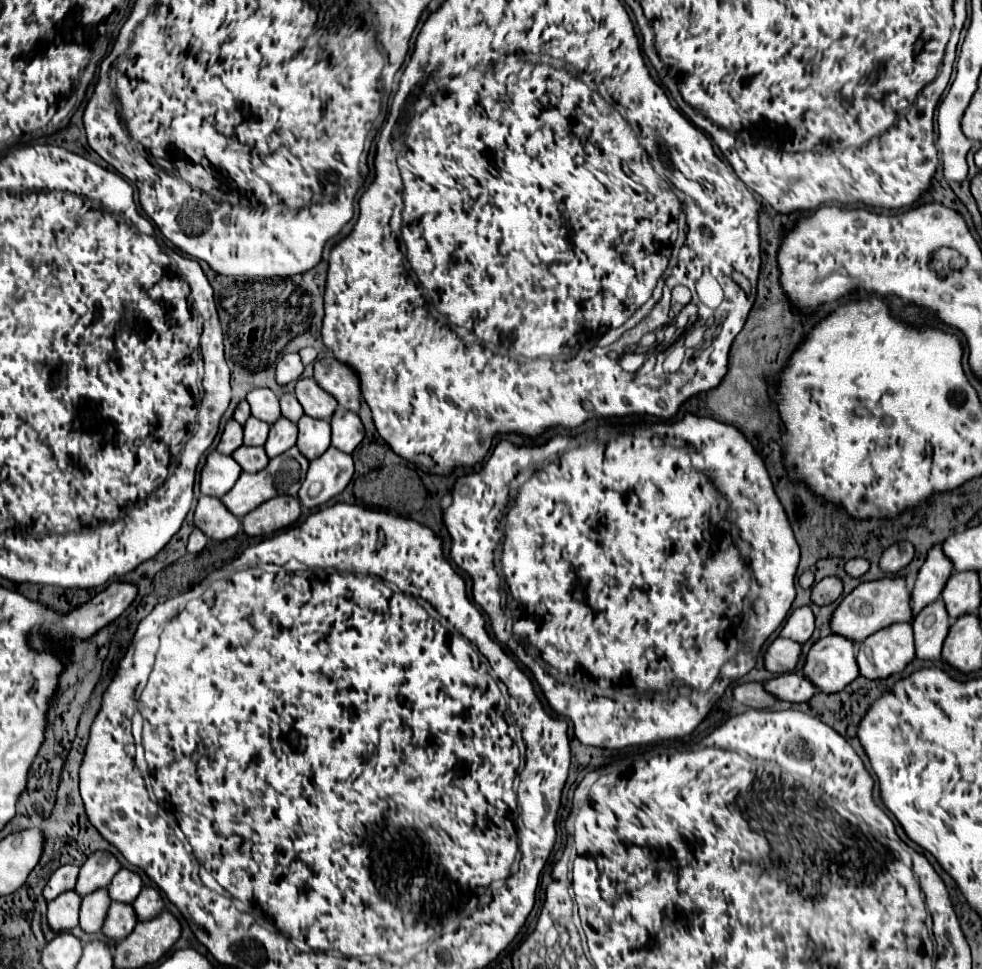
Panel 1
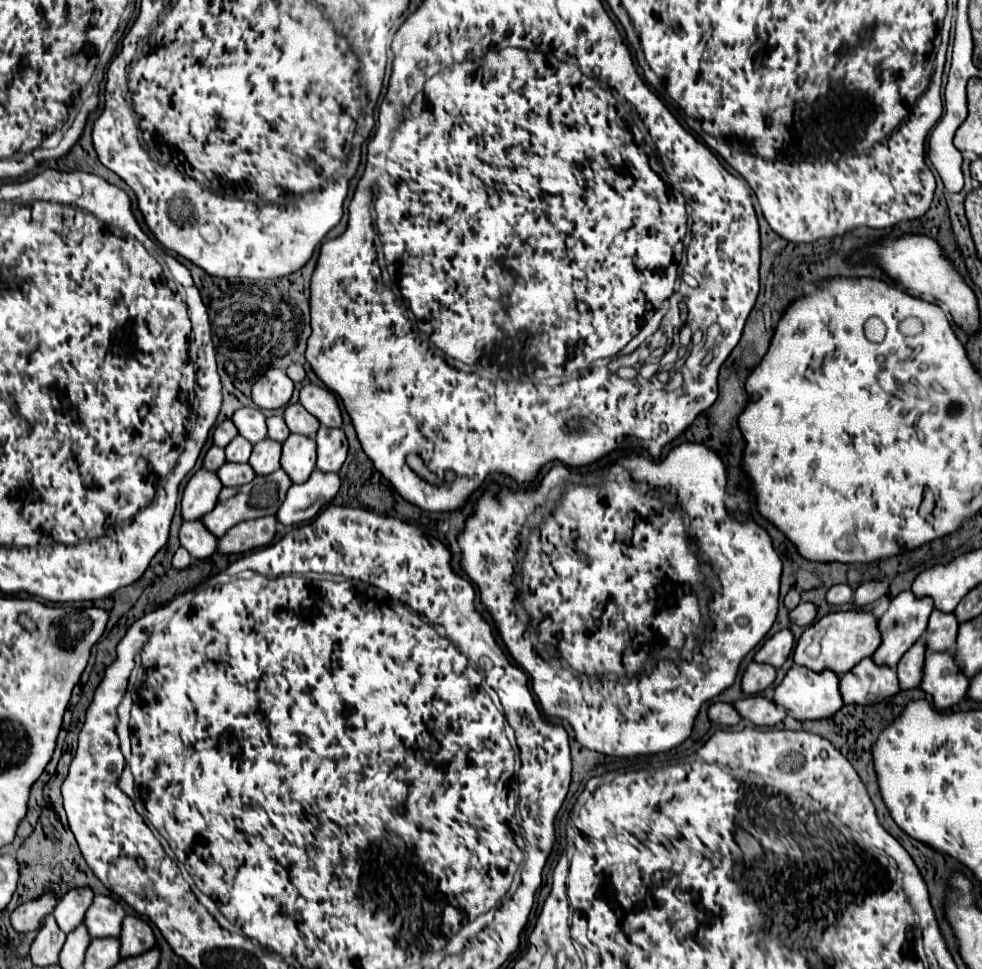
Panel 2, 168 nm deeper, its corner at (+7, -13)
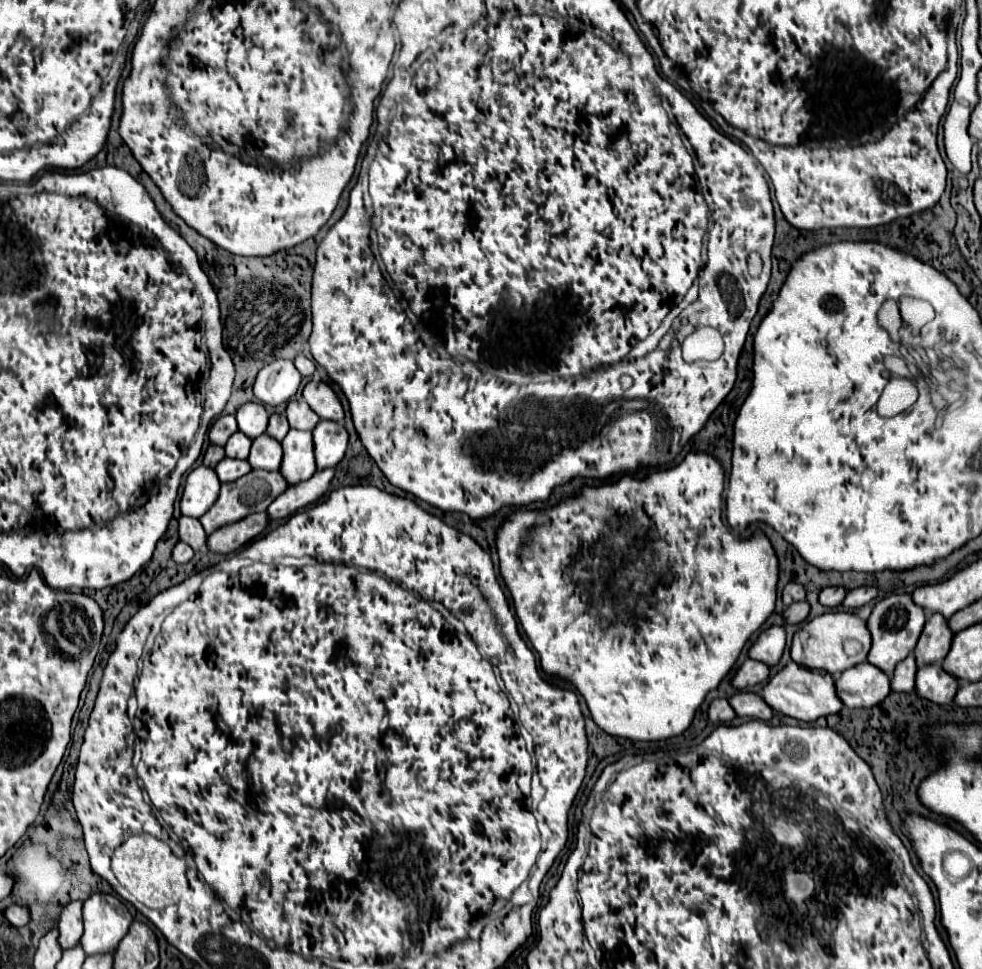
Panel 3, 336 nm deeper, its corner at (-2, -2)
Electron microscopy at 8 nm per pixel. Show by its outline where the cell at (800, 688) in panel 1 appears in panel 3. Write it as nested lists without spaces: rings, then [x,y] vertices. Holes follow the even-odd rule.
[[[736,693],[728,701],[730,701],[730,707],[734,707],[738,717],[750,717],[760,721],[772,719],[772,709],[756,693]]]

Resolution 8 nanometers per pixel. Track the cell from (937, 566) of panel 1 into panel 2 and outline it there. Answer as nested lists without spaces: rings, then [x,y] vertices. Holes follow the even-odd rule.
[[[911,590],[901,592],[899,596],[893,598],[889,610],[879,618],[879,630],[883,634],[883,642],[877,648],[877,652],[873,654],[877,664],[887,664],[891,668],[895,668],[901,660],[901,656],[921,638],[921,634],[927,628],[927,620],[929,614],[935,606],[931,606],[931,598],[915,598],[915,594],[911,594]]]

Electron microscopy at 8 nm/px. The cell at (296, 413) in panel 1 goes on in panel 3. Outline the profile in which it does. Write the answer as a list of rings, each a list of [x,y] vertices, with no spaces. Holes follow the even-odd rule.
[[[274,413],[270,415],[270,421],[268,421],[268,429],[266,433],[272,437],[272,439],[278,439],[282,441],[284,435],[288,433],[288,421],[286,421],[286,415],[280,415],[280,413]]]

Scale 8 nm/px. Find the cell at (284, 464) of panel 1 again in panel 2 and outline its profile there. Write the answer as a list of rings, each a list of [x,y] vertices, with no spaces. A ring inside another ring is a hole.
[[[279,468],[273,474],[267,476],[255,476],[249,484],[237,486],[237,488],[223,488],[219,494],[219,502],[217,506],[203,516],[203,524],[217,536],[225,536],[227,530],[231,530],[233,526],[237,526],[239,522],[245,520],[253,520],[253,518],[261,518],[261,516],[269,516],[269,514],[277,514],[279,506],[283,504],[283,498],[287,494],[287,490],[291,488],[291,478],[287,478],[287,472],[283,468]]]

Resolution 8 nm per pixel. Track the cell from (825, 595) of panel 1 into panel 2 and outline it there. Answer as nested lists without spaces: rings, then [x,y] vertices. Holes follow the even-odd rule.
[[[801,602],[791,614],[791,622],[797,626],[809,626],[817,616],[817,606],[813,602]]]

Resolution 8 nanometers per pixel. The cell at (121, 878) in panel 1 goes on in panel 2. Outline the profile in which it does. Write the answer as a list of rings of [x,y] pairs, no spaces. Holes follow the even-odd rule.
[[[99,894],[93,898],[93,904],[85,914],[85,924],[89,928],[91,938],[119,936],[123,916],[125,908],[119,902],[115,902],[105,894]]]

